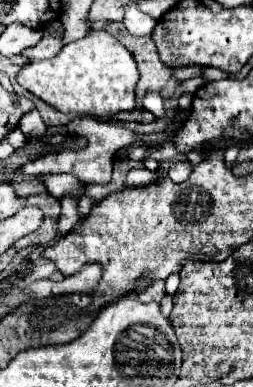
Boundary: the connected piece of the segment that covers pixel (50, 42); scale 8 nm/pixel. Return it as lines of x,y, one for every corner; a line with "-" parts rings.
54,20
54,36
52,36
52,34
44,34
44,38
42,38
34,48
24,50
22,54
24,54
26,58
30,58
30,60
54,58
54,56
62,50
62,46
64,46
62,34
60,34
60,30
58,30
58,24
60,24
60,22

